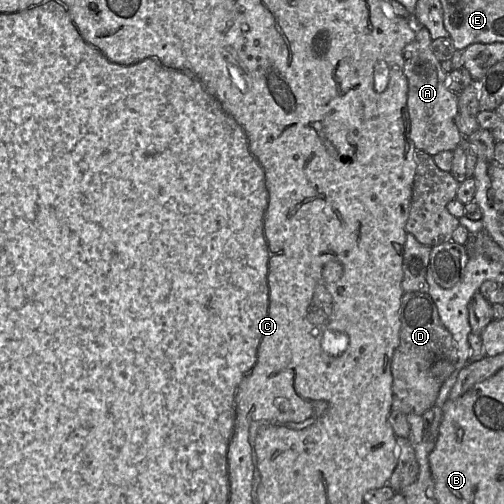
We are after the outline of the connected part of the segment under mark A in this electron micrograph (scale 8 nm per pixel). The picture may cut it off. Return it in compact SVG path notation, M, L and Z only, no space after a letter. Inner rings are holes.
M416 26L416 36L404 48L404 75L407 79L407 109L410 137L415 150L422 150L432 157L443 151L453 151L463 139L455 118L459 113L458 95L449 88L446 73L431 48L431 36L427 28Z

